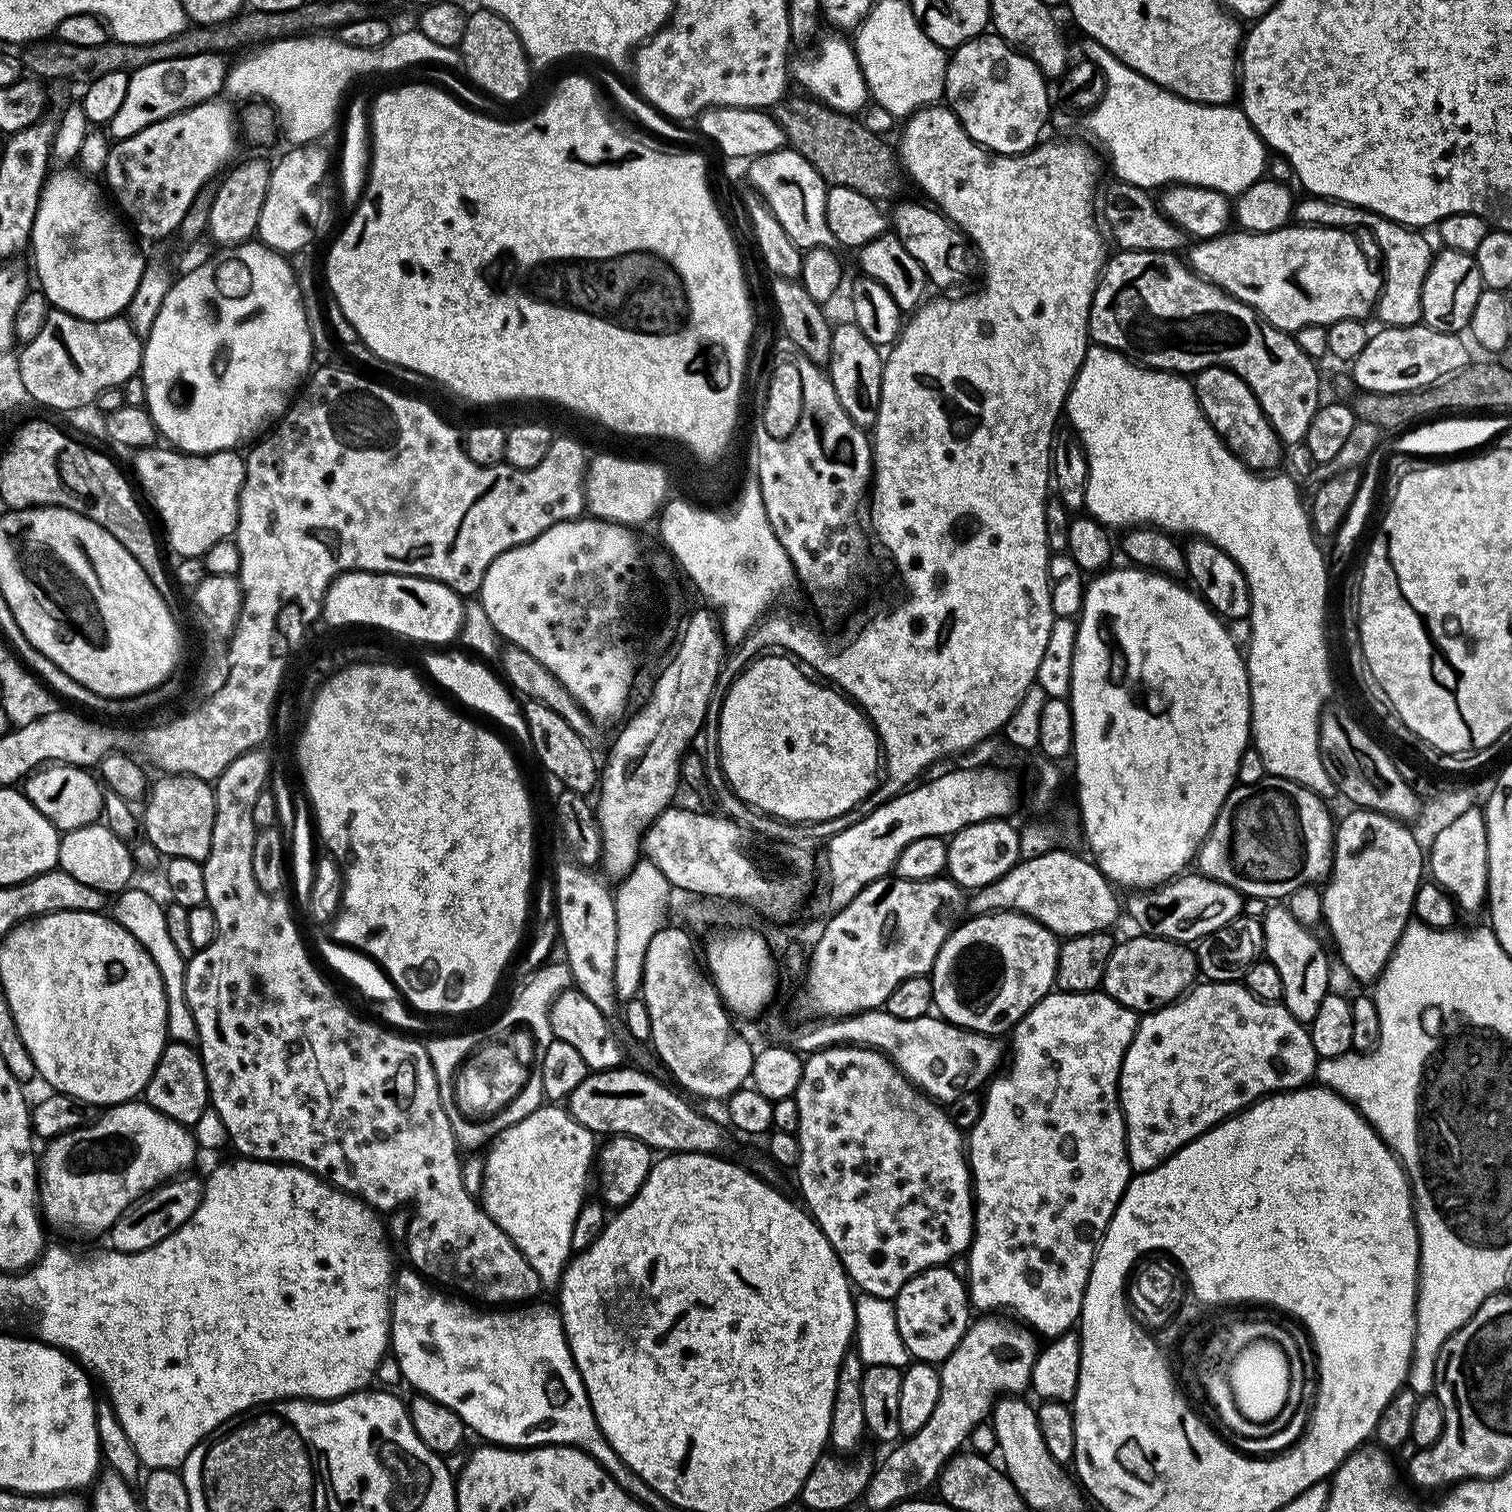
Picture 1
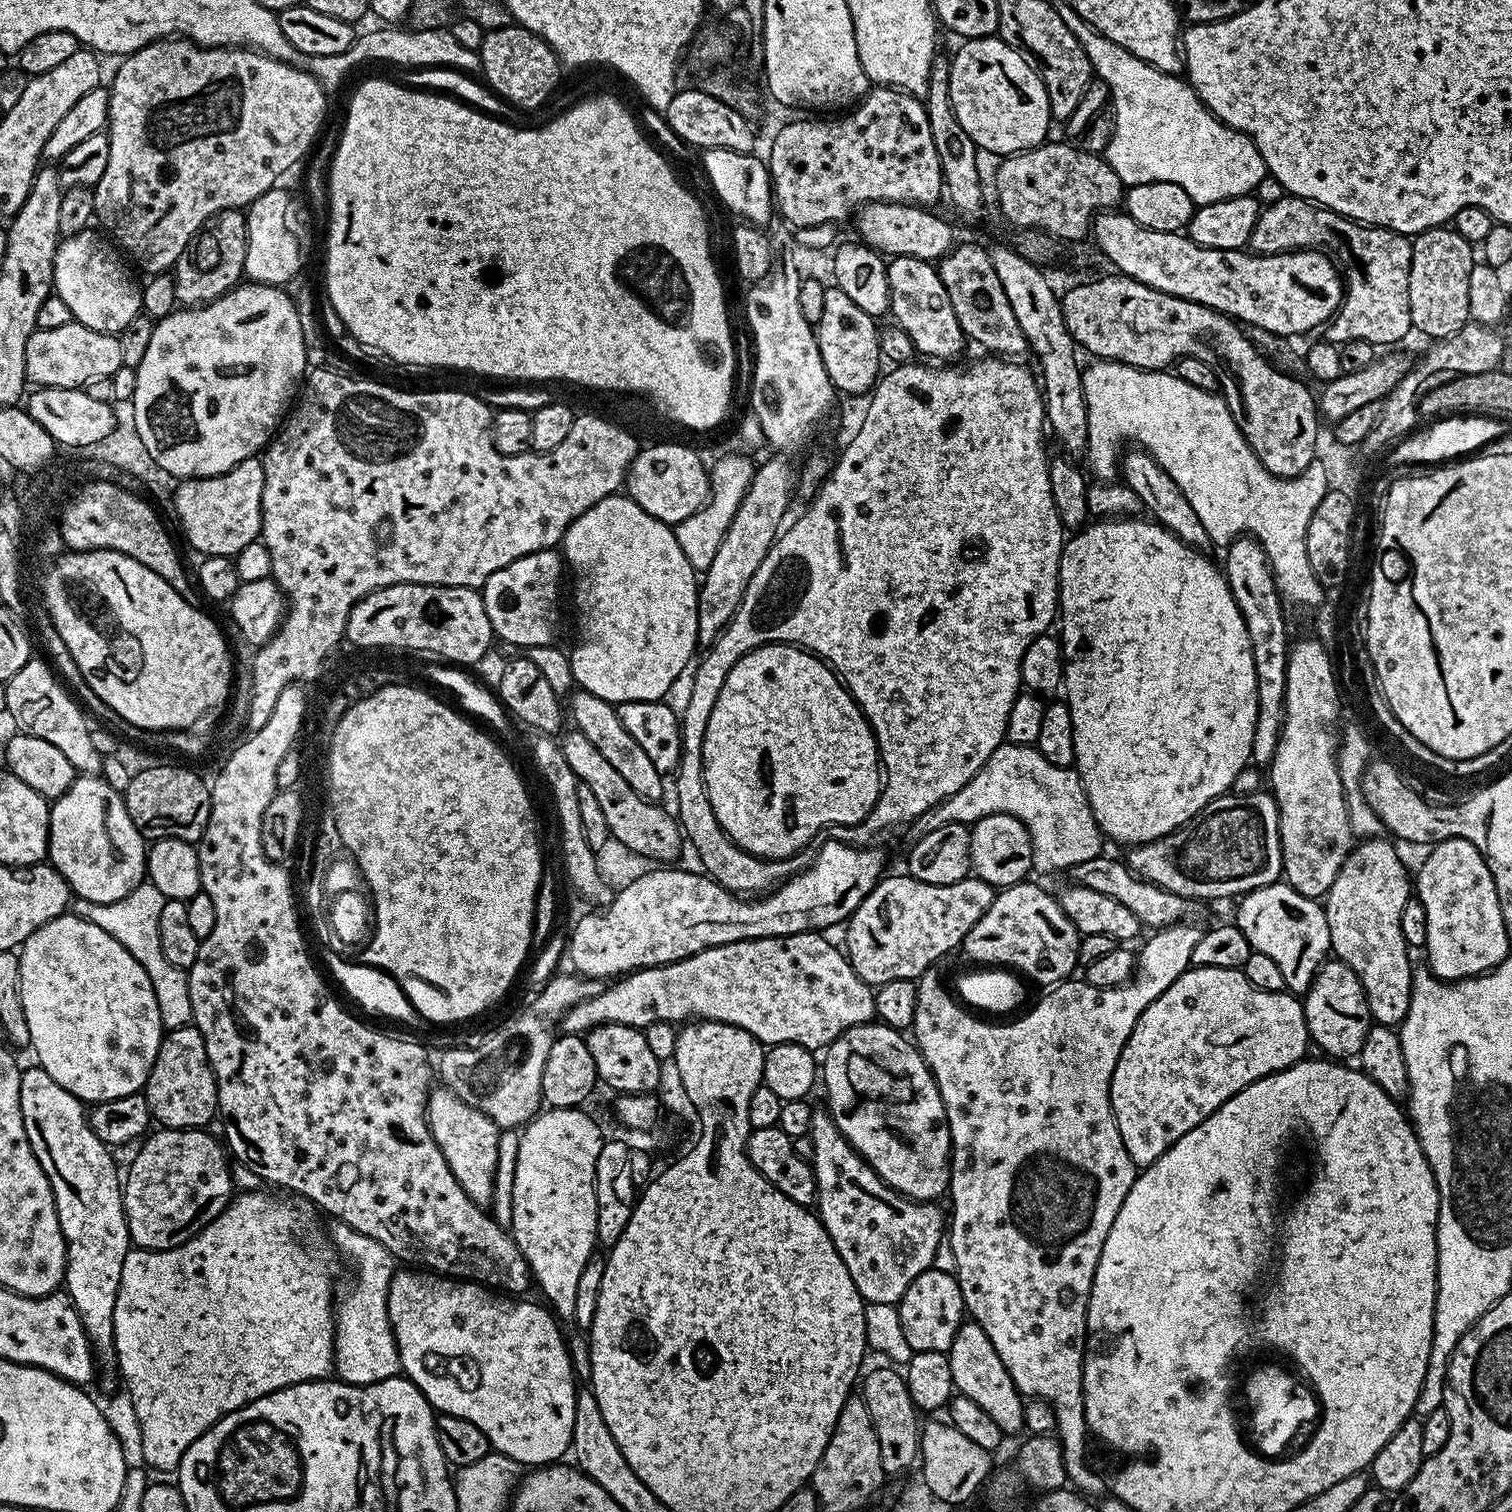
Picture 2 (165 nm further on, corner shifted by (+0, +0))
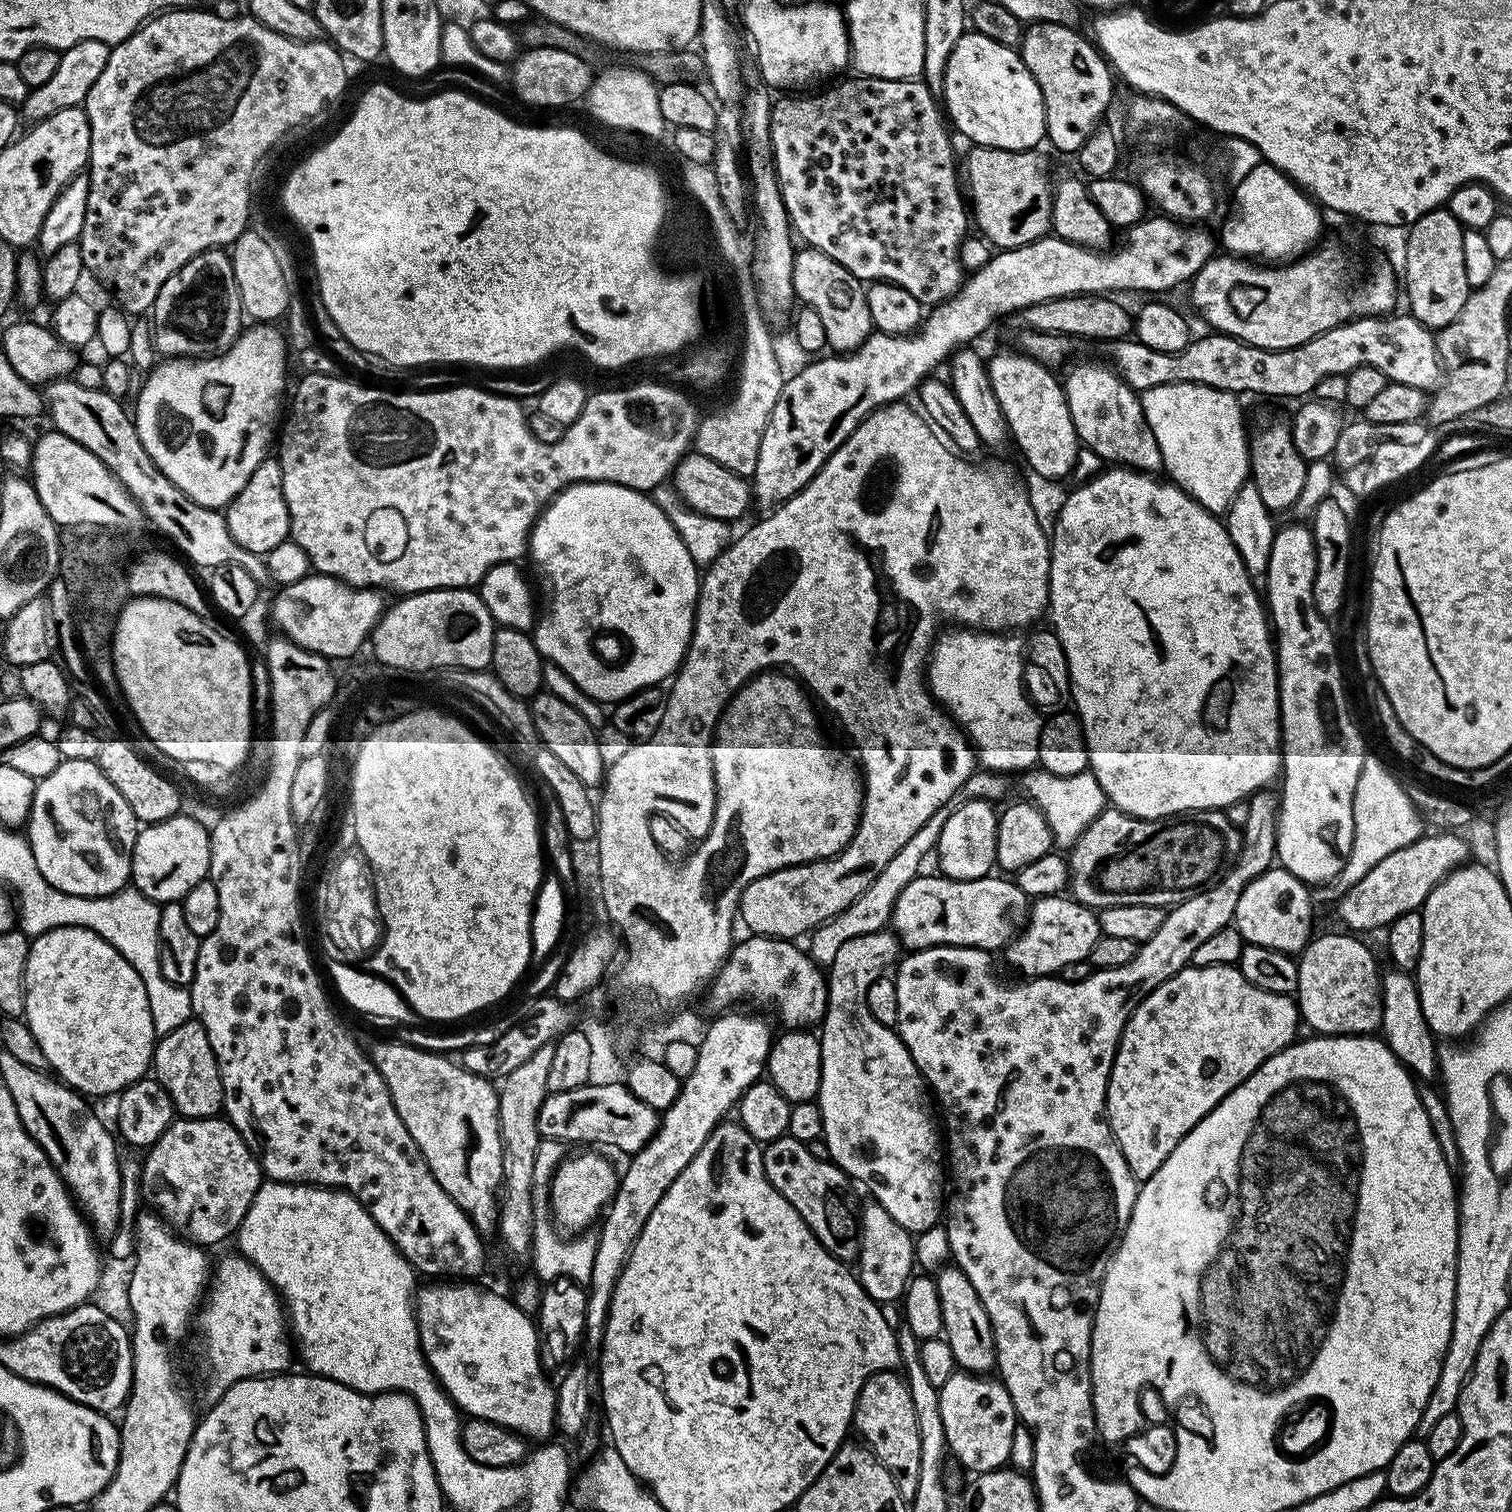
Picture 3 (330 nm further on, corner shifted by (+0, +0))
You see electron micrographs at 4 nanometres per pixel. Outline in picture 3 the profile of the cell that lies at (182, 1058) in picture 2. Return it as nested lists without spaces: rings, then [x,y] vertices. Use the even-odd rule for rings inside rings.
[[[193,1018],[182,1022],[178,1030],[170,1030],[170,1034],[159,1037],[156,1051],[152,1054],[154,1079],[170,1094],[177,1113],[189,1120],[207,1120],[221,1115],[224,1107],[224,1091],[222,1078],[218,1070],[218,1062],[214,1058],[214,1050],[210,1046],[210,1038],[206,1038],[206,1030],[199,1020]]]

